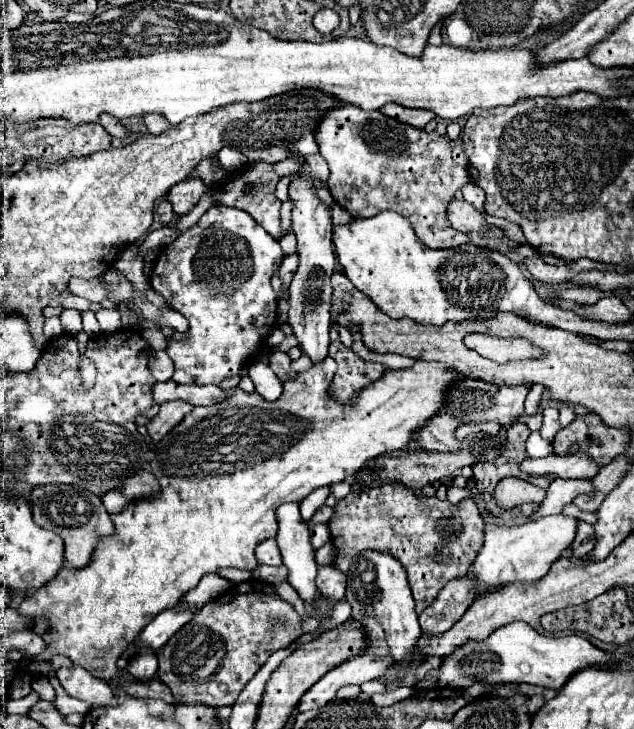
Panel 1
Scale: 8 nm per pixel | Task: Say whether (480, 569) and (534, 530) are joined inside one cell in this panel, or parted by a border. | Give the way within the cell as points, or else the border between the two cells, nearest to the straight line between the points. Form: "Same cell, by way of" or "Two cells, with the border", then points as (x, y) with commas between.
Same cell, by way of (534, 531)

